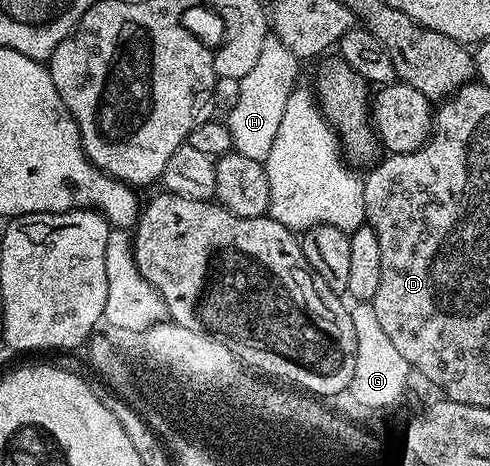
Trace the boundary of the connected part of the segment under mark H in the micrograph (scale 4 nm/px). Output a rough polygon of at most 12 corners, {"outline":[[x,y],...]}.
{"outline":[[265,37],[226,111],[232,146],[270,157],[301,60]]}

